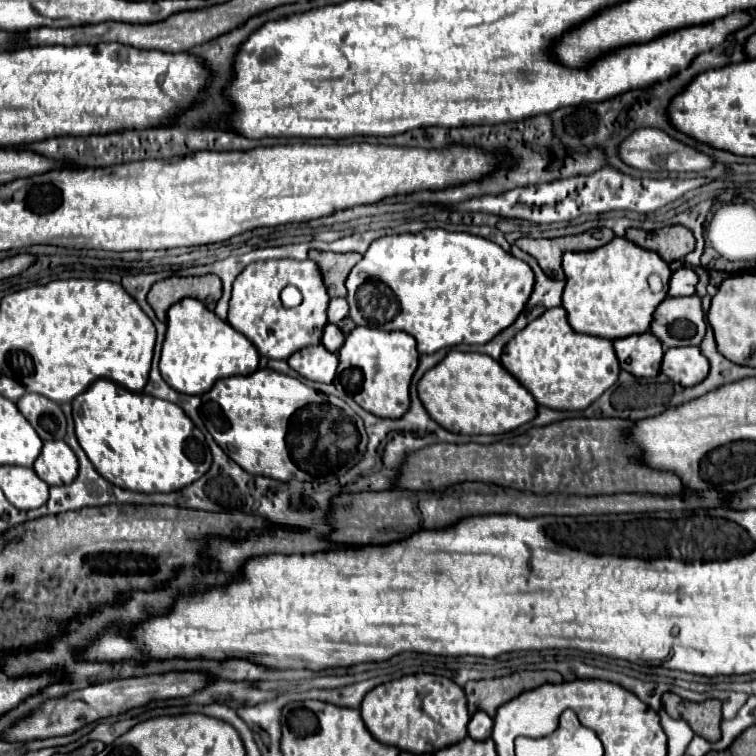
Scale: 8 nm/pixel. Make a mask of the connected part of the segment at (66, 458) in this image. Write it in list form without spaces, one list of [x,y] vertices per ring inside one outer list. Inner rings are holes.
[[[45,441],[33,469],[47,485],[67,485],[77,475],[77,457],[65,441]]]

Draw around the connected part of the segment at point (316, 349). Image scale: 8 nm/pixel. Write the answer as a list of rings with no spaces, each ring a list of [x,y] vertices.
[[[311,345],[295,351],[287,359],[289,367],[299,375],[319,383],[332,383],[337,376],[338,356],[323,345]]]

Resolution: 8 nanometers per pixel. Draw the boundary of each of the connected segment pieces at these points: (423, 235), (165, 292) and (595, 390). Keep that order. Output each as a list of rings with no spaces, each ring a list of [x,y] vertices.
[[[425,229],[421,233],[403,233],[381,237],[371,243],[363,259],[347,277],[349,317],[357,325],[405,331],[417,339],[421,353],[433,353],[441,347],[459,343],[487,343],[507,329],[523,311],[533,291],[533,271],[521,259],[503,251],[497,243],[467,232]]]
[[[217,275],[169,277],[151,287],[147,303],[153,307],[159,321],[167,321],[167,309],[185,297],[201,299],[207,307],[215,309],[221,299],[221,279]]]
[[[563,307],[545,311],[517,333],[517,337],[507,343],[501,363],[533,393],[539,405],[561,411],[581,411],[589,407],[589,403],[617,381],[621,371],[613,341],[573,331]]]

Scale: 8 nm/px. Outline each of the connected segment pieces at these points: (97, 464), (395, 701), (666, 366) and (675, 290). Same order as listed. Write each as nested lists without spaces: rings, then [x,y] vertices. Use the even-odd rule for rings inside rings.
[[[109,379],[95,381],[73,399],[73,421],[89,461],[99,475],[117,487],[139,493],[171,493],[191,485],[211,467],[205,435],[195,425],[191,453],[191,419],[179,405],[145,393],[131,393]]]
[[[421,673],[421,683],[417,677],[407,675],[403,679],[371,689],[361,703],[361,717],[375,739],[387,745],[395,745],[403,751],[411,751],[413,755],[435,753],[447,745],[465,739],[469,723],[463,689],[451,679],[427,673]],[[423,685],[429,685],[429,697],[425,697]]]
[[[677,347],[669,349],[663,359],[663,373],[683,387],[701,383],[709,373],[709,363],[699,347]]]
[[[681,267],[679,271],[673,273],[671,277],[671,295],[681,297],[681,295],[695,295],[697,287],[697,273],[691,267]]]

